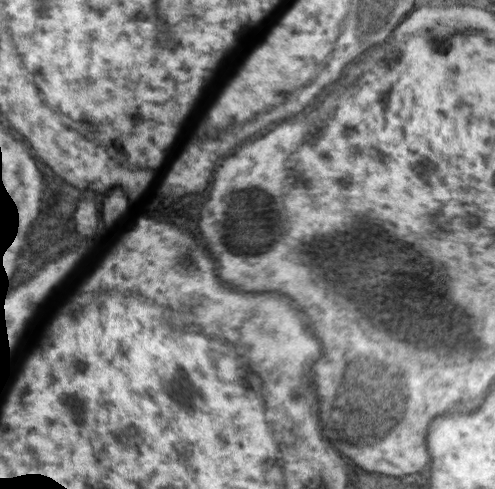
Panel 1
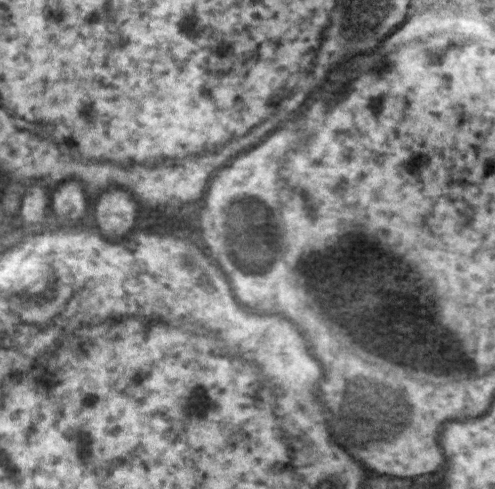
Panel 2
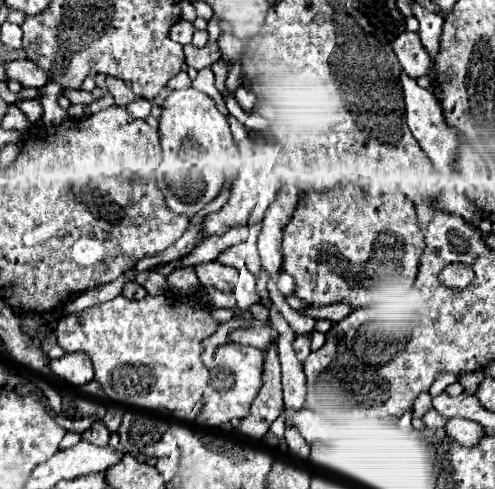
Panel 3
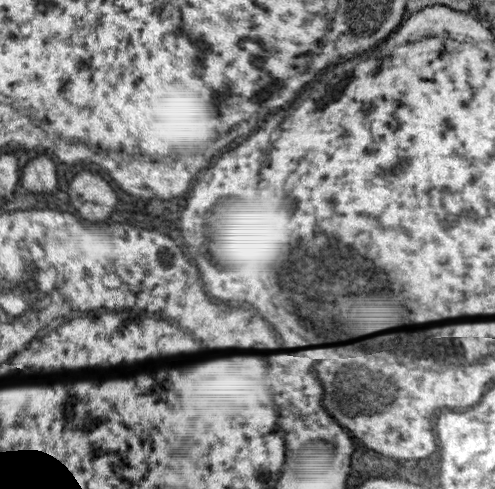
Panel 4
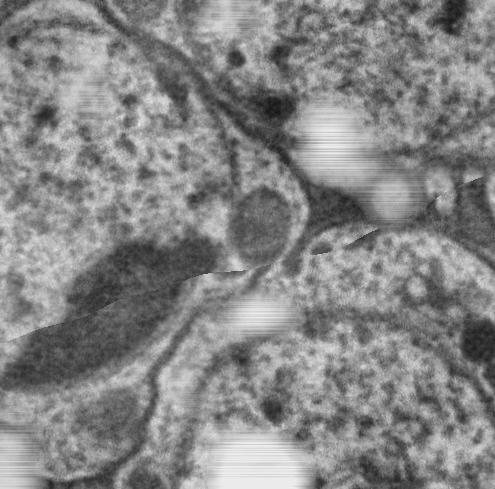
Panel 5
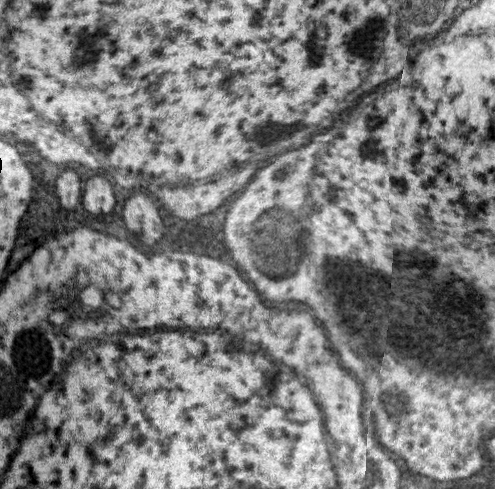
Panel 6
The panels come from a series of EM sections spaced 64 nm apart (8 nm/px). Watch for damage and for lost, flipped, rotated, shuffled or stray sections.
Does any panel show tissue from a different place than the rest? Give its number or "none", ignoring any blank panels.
3

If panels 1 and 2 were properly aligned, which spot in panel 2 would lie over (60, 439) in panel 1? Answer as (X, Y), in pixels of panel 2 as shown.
(65, 475)

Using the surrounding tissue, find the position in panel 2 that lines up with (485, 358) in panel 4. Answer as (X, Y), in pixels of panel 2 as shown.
(494, 371)

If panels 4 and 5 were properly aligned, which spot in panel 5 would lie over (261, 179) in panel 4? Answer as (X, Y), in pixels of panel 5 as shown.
(230, 173)

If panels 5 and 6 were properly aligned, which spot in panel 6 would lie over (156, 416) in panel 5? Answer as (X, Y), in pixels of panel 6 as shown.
(357, 436)

